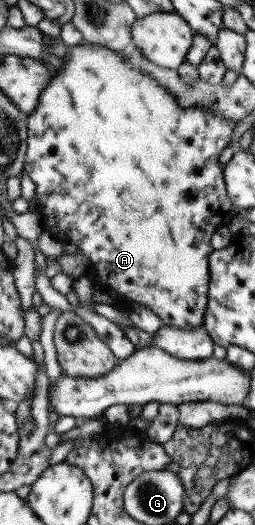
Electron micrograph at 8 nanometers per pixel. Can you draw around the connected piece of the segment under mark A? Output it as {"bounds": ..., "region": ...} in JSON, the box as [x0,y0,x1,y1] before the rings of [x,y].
{"bounds":[22,41,234,329],"region":[[[82,41],[80,44],[68,48],[68,53],[66,57],[62,59],[61,69],[56,70],[51,78],[48,80],[47,86],[42,89],[39,93],[39,98],[36,107],[28,114],[26,127],[26,149],[24,154],[24,163],[22,166],[23,172],[30,177],[34,186],[36,186],[35,197],[37,198],[37,205],[39,206],[38,211],[40,212],[40,225],[46,233],[50,233],[54,239],[62,241],[63,243],[74,243],[78,248],[78,251],[86,257],[88,260],[88,265],[83,271],[82,275],[89,279],[93,286],[100,286],[102,289],[112,289],[116,291],[117,295],[122,296],[130,303],[134,303],[137,306],[146,307],[150,309],[152,313],[158,316],[158,319],[163,322],[163,325],[169,325],[170,327],[177,327],[178,329],[193,329],[193,327],[199,327],[203,320],[204,310],[207,306],[207,289],[209,284],[209,267],[207,264],[207,257],[213,250],[210,247],[210,235],[214,233],[214,230],[221,225],[227,225],[234,215],[231,211],[231,205],[226,196],[226,190],[224,190],[224,180],[222,177],[221,164],[218,164],[217,157],[218,154],[224,149],[224,147],[231,144],[230,135],[234,131],[234,122],[229,122],[224,118],[221,118],[218,114],[215,114],[210,108],[199,108],[196,106],[186,106],[185,108],[180,107],[179,103],[175,100],[174,96],[168,90],[165,90],[150,74],[143,72],[138,66],[135,66],[132,62],[124,61],[122,55],[118,55],[118,52],[110,51],[106,47],[98,47],[98,45],[92,45],[90,43],[85,43]]]}

